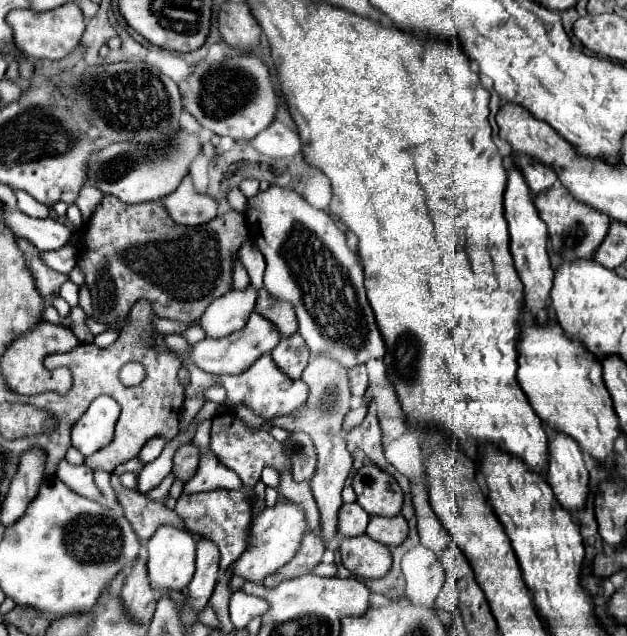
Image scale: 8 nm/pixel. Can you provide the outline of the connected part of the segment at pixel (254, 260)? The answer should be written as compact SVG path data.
M246 241L238 255L242 257L242 265L246 267L248 275L250 275L250 283L260 289L262 287L262 273L264 273L264 255L258 251L258 247L254 245L254 241Z

